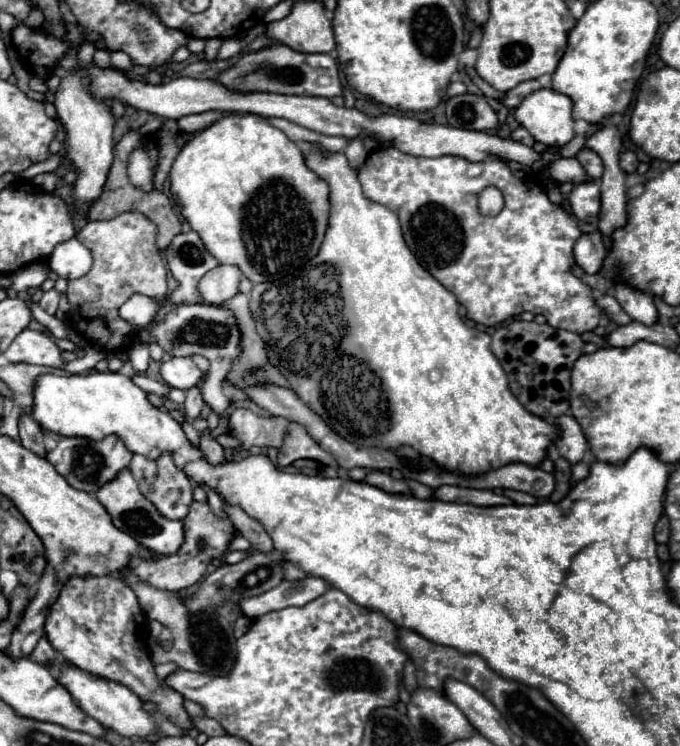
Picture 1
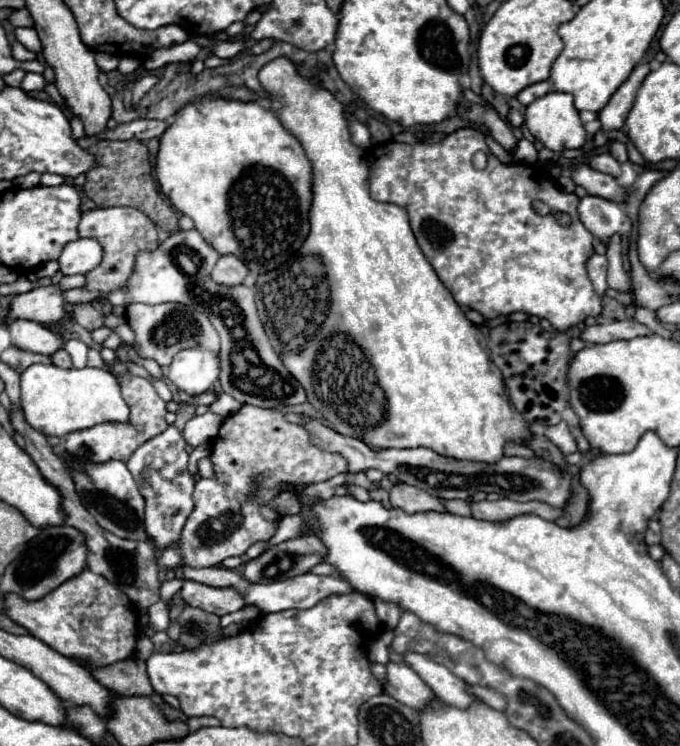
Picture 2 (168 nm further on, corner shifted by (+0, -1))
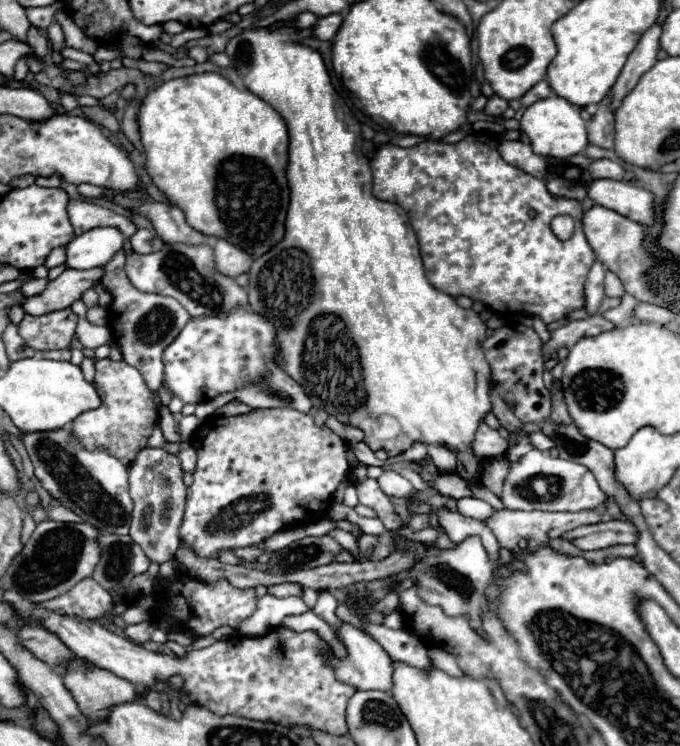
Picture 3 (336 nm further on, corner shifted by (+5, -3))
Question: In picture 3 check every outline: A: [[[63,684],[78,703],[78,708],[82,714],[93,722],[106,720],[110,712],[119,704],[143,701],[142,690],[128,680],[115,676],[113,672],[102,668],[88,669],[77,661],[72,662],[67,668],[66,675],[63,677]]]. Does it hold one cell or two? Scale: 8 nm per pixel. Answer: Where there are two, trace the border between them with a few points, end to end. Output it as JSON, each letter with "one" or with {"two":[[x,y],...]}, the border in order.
{"A":"one"}

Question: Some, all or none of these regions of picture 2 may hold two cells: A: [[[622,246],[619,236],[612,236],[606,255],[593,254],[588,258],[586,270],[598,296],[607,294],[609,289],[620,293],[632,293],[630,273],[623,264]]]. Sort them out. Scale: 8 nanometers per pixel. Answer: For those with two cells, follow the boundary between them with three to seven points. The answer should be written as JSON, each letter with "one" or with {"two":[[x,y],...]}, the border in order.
{"A":{"two":[[606,255],[606,282],[608,289]]}}

